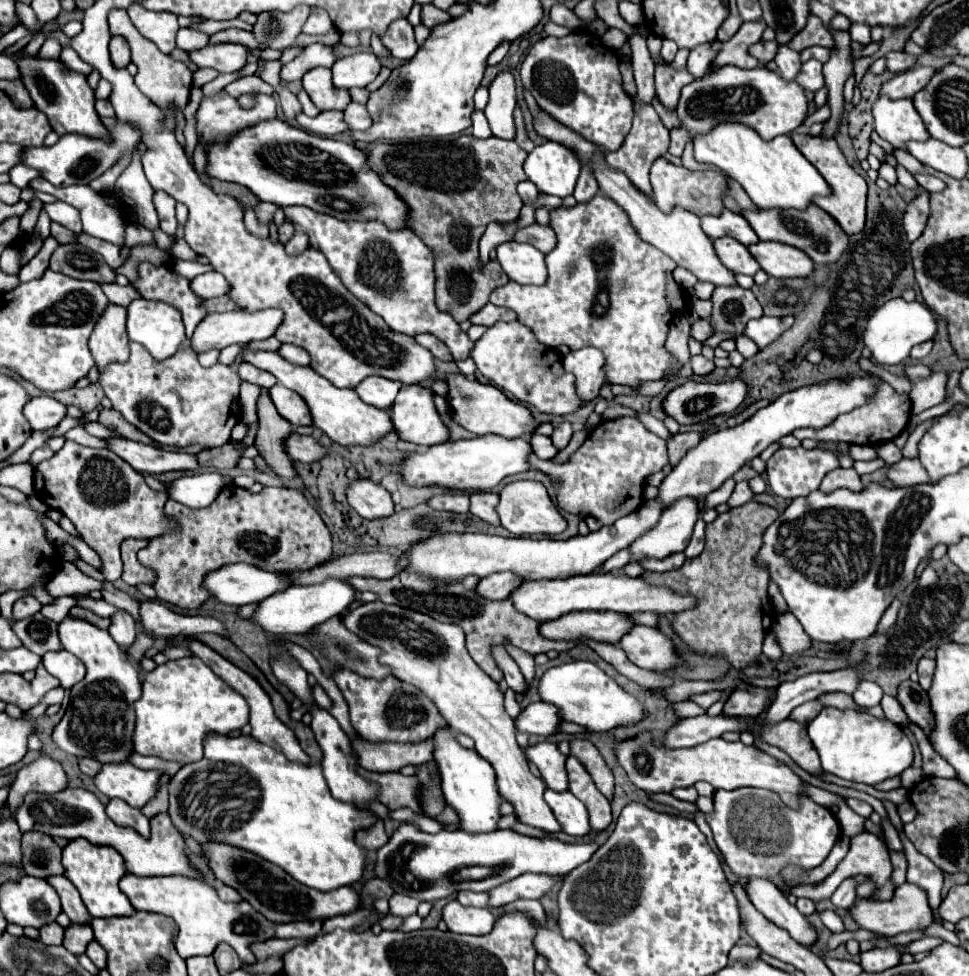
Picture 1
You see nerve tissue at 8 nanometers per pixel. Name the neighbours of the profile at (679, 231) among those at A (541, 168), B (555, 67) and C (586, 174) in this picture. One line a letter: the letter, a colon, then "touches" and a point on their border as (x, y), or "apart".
A: touches (568, 147)
B: touches (573, 130)
C: touches (593, 174)

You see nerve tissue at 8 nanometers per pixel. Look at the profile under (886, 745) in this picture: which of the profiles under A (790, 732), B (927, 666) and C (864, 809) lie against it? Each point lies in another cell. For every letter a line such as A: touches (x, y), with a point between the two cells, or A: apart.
A: touches (814, 747)
B: apart
C: apart

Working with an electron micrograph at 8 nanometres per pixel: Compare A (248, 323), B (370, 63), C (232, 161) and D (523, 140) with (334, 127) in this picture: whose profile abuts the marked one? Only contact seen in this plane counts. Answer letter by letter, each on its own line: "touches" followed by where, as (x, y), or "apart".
A: apart
B: apart
C: touches (317, 134)
D: apart

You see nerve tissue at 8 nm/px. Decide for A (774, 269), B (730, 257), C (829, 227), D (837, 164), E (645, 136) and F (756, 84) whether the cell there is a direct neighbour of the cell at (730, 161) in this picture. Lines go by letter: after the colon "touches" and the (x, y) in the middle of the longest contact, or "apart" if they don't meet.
A: apart
B: apart
C: touches (785, 209)
D: touches (814, 167)
E: apart
F: touches (744, 125)

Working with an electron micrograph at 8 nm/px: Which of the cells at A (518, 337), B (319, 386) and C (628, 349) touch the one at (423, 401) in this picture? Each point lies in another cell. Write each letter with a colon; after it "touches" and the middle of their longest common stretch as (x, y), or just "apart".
A: apart
B: touches (391, 420)
C: apart

